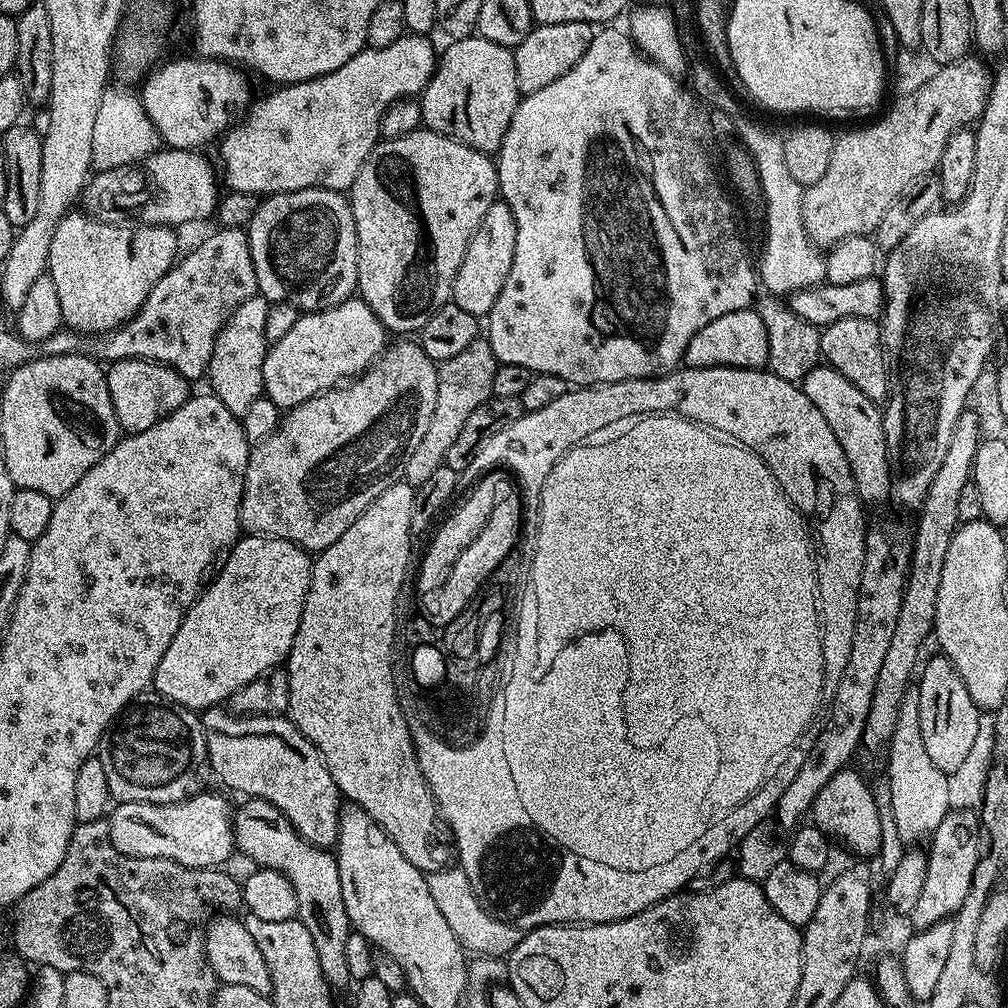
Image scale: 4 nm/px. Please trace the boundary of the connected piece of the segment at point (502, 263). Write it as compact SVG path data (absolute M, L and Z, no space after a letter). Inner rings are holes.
M497 198L470 238L466 258L462 258L462 266L458 266L458 274L454 278L451 303L462 306L462 310L467 310L469 314L487 317L494 302L498 302L498 294L502 294L502 286L506 286L506 274L510 274L510 266L514 262L515 241L516 219L512 208L503 199Z

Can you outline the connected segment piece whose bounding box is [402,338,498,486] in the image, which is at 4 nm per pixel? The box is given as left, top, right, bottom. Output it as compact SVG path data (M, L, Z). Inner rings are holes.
M477 338L474 342L470 342L466 350L454 354L454 358L443 361L439 365L438 398L434 398L434 414L430 414L430 426L426 426L426 434L422 434L418 446L412 448L404 464L402 476L407 483L415 486L426 482L426 478L430 478L430 474L434 474L438 466L445 464L446 450L454 446L470 414L474 414L474 410L478 410L482 402L491 398L497 367L498 361L494 350L484 338Z

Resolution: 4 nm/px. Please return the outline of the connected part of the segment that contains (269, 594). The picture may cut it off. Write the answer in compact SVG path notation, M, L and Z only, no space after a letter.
M241 535L232 545L228 559L219 565L214 579L188 607L170 646L166 646L166 654L162 654L162 662L158 662L154 688L166 699L173 700L168 702L184 710L215 708L242 686L283 665L292 649L294 634L298 634L304 599L312 581L313 563L313 557L305 549L289 540Z

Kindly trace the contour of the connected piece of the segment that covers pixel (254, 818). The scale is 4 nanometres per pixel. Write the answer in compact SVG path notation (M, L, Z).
M248 798L240 809L235 809L230 820L230 832L234 837L234 844L253 860L253 865L262 868L273 868L275 872L281 872L294 886L294 894L298 900L296 916L304 923L306 930L310 932L310 938L314 938L314 950L318 950L318 966L322 966L322 974L326 978L329 988L339 990L347 984L353 983L350 970L346 970L346 938L350 931L346 906L342 902L342 882L338 878L338 866L336 857L329 849L318 848L304 840L296 833L294 826L275 806L265 800Z

